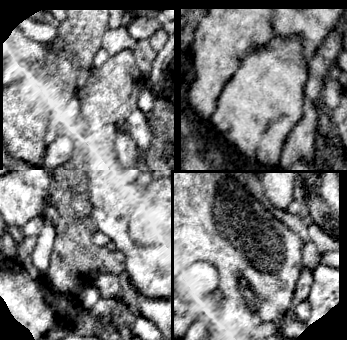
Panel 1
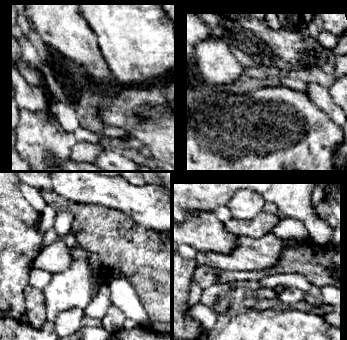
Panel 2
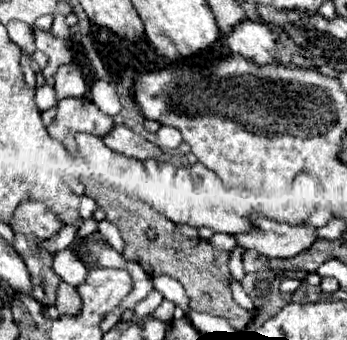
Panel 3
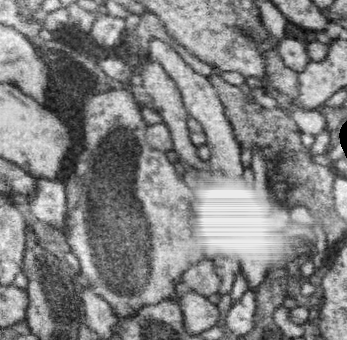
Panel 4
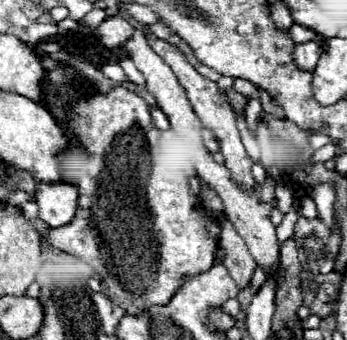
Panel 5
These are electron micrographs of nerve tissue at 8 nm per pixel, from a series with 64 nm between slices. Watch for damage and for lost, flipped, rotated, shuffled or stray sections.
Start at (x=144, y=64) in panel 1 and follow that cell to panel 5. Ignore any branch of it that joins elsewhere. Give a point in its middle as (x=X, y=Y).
(x=113, y=31)

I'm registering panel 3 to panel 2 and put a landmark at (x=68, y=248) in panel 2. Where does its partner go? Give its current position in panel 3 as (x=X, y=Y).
(x=105, y=239)

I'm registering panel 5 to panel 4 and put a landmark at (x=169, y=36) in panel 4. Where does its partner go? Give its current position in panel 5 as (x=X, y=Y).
(x=176, y=41)

